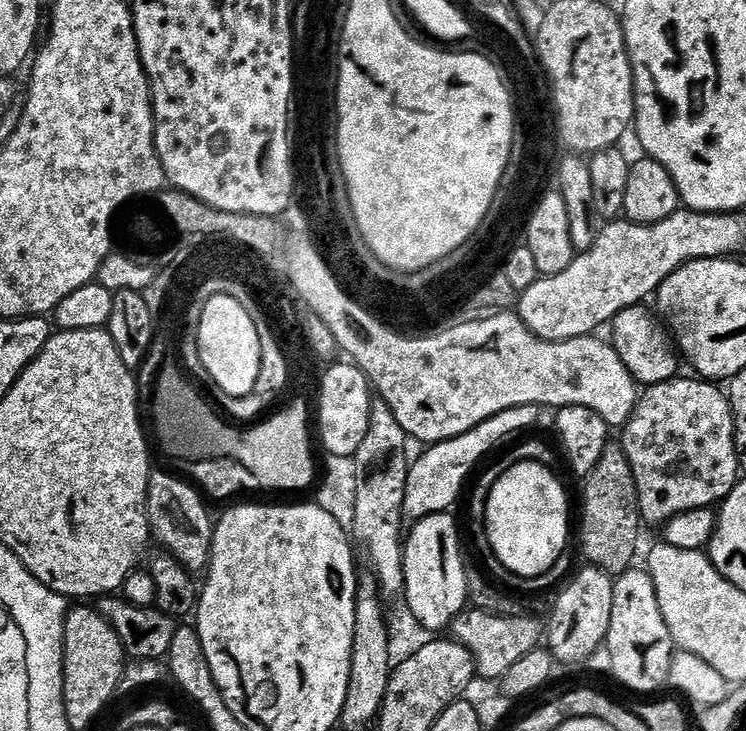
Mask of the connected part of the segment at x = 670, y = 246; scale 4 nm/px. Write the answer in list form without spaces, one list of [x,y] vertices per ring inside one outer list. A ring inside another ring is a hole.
[[[681,210],[670,214],[657,224],[633,224],[627,218],[617,218],[605,223],[596,233],[596,241],[589,249],[581,251],[562,270],[562,274],[553,276],[541,276],[524,292],[519,293],[520,308],[518,315],[524,321],[525,326],[532,333],[543,340],[569,340],[579,336],[593,335],[597,330],[613,321],[618,313],[628,307],[643,305],[648,296],[651,297],[659,288],[663,280],[674,270],[678,270],[684,264],[692,260],[711,260],[724,258],[729,255],[725,248],[718,248],[718,240],[724,242],[724,230],[730,228],[728,214],[709,214],[707,212],[694,212]]]

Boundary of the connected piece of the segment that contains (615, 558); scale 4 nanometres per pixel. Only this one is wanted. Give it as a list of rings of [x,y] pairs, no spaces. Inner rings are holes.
[[[609,442],[589,476],[583,477],[584,501],[580,504],[580,548],[589,565],[609,574],[633,567],[636,543],[640,540],[640,507],[636,497],[634,474],[619,443]]]

